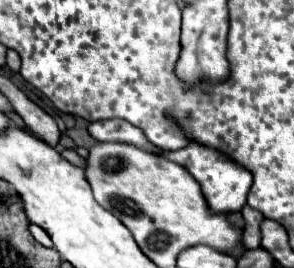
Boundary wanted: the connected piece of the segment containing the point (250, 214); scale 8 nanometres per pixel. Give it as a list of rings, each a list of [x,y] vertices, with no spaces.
[[[248,204],[240,210],[240,214],[244,218],[244,244],[246,244],[246,248],[254,250],[260,246],[260,224],[262,224],[264,216],[258,210],[250,208]]]

